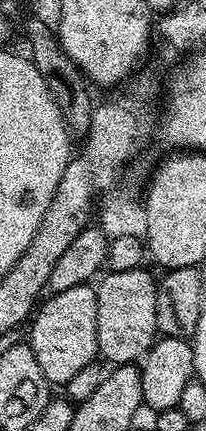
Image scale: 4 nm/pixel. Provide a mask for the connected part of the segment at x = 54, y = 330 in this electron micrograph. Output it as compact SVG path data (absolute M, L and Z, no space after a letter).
M86 284L50 293L36 307L32 322L27 345L35 352L35 360L39 360L39 368L43 368L43 376L49 383L67 383L71 376L77 375L82 368L98 361L97 292L92 285Z

